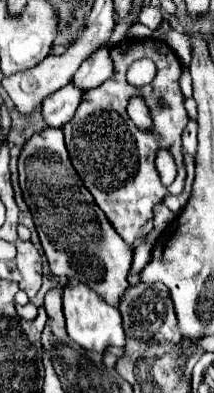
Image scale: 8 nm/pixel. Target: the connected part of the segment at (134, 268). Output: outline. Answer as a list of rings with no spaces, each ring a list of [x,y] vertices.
[[[137,243],[133,247],[133,263],[131,263],[131,273],[141,273],[143,267],[149,263],[149,255],[151,255],[151,247],[145,243]]]

